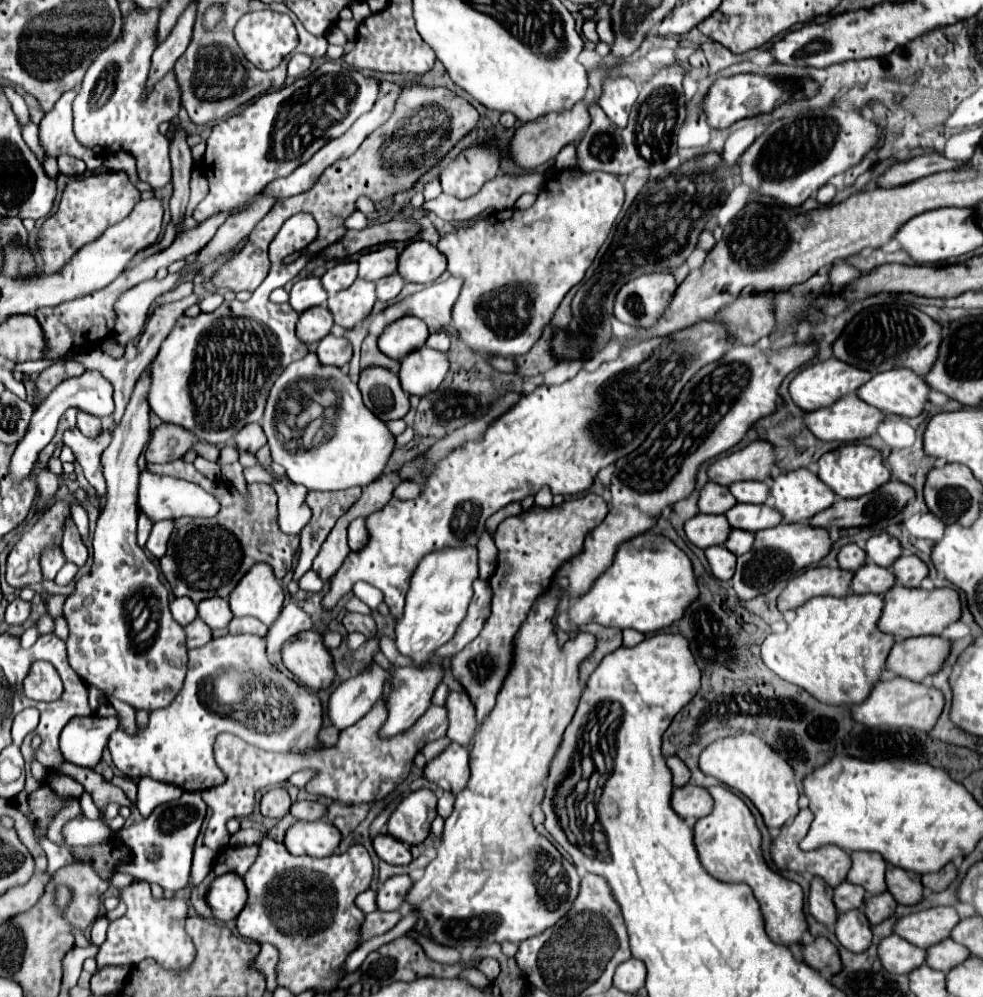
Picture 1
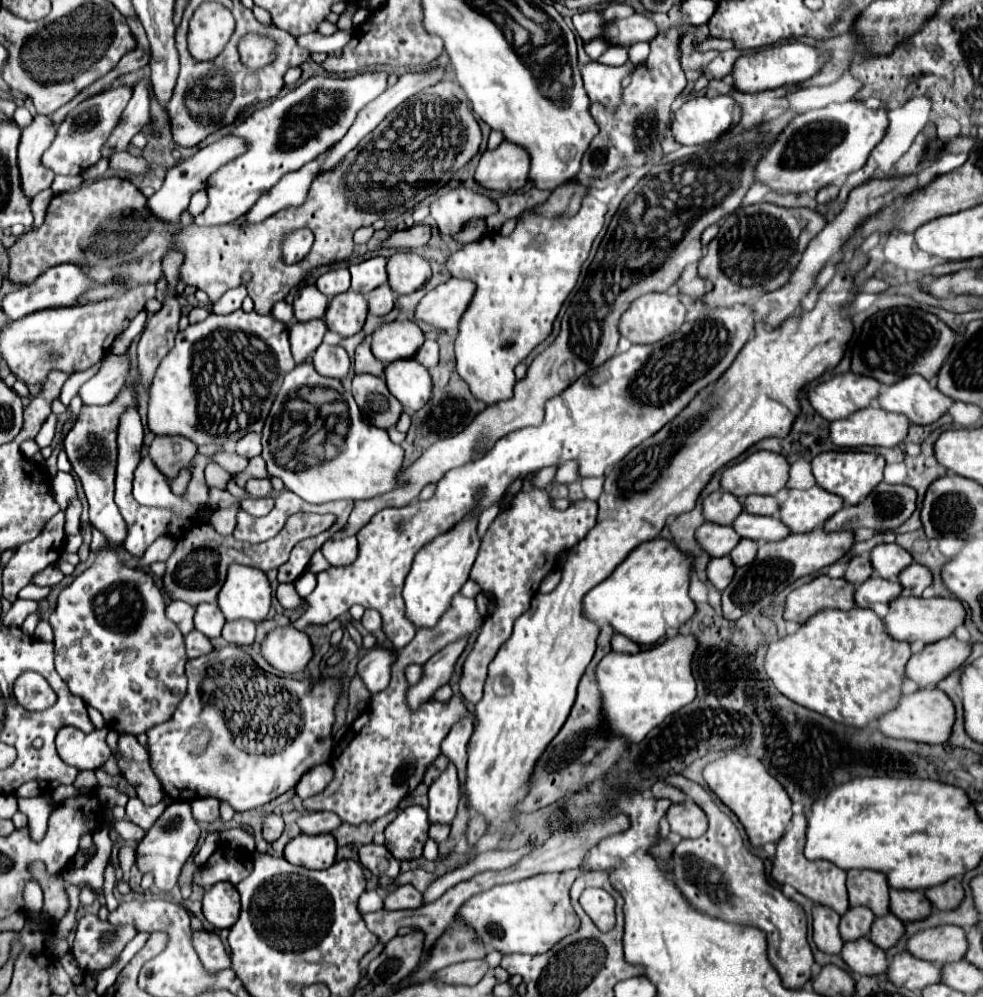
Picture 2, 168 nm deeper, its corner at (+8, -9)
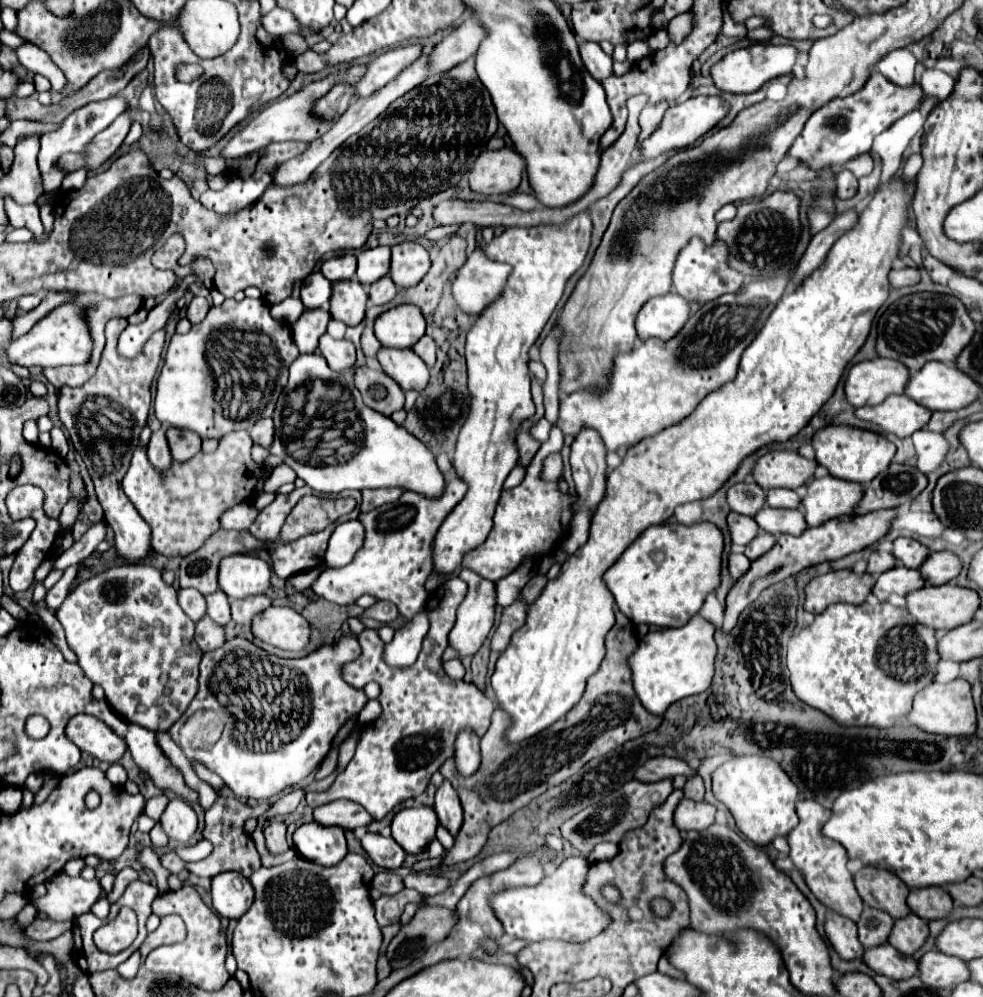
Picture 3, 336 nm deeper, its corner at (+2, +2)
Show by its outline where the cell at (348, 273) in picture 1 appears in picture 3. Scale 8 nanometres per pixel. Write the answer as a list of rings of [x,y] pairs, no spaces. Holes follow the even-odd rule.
[[[350,253],[342,257],[332,257],[322,263],[322,275],[332,283],[352,279],[354,273],[356,273],[356,257]]]

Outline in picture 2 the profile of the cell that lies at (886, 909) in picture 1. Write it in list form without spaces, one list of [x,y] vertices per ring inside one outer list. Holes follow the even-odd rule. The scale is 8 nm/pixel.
[[[888,914],[888,916],[882,916],[882,918],[876,918],[874,924],[872,924],[872,930],[870,930],[870,940],[882,948],[882,950],[888,950],[892,946],[898,944],[898,940],[904,936],[904,922],[898,920],[894,914]]]

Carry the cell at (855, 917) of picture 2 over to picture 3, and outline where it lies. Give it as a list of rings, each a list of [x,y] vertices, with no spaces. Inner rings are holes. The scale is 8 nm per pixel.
[[[864,907],[858,925],[858,939],[864,947],[882,945],[888,939],[888,929],[892,929],[892,917],[882,909]]]

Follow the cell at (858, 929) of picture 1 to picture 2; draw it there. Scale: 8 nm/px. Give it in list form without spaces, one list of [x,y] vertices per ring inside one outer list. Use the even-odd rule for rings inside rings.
[[[860,938],[856,942],[846,942],[842,948],[842,958],[848,964],[848,968],[856,974],[886,974],[888,958],[886,954],[874,946],[868,938]]]

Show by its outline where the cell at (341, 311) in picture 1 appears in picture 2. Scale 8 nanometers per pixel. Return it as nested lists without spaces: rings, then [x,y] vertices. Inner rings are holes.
[[[348,290],[342,292],[342,296],[334,296],[326,310],[326,326],[332,332],[338,332],[342,336],[354,336],[362,330],[364,320],[368,314],[368,302],[362,294]]]

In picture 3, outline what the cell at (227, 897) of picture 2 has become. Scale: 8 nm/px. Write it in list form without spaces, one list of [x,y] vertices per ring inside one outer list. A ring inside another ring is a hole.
[[[220,873],[212,879],[212,907],[220,917],[240,919],[252,905],[254,889],[240,873]]]

